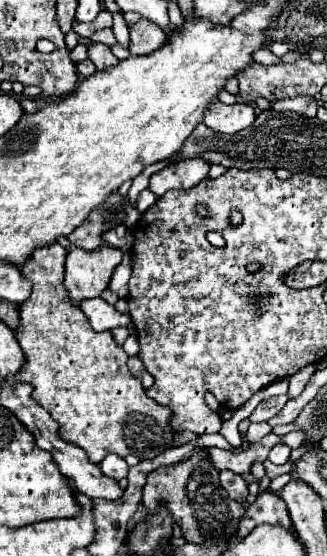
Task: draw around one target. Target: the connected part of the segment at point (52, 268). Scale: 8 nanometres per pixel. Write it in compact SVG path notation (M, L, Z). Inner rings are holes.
M60 244L36 248L32 260L20 268L24 278L32 282L32 294L18 306L20 326L16 328L16 338L26 354L26 362L16 374L16 380L34 386L32 398L58 422L60 438L86 450L90 462L102 462L108 452L114 452L122 458L128 454L134 454L140 460L154 458L172 446L174 432L168 426L170 410L146 396L140 380L134 378L126 366L128 354L114 342L112 334L94 332L86 314L70 304L68 290L64 288L66 254L68 252Z

